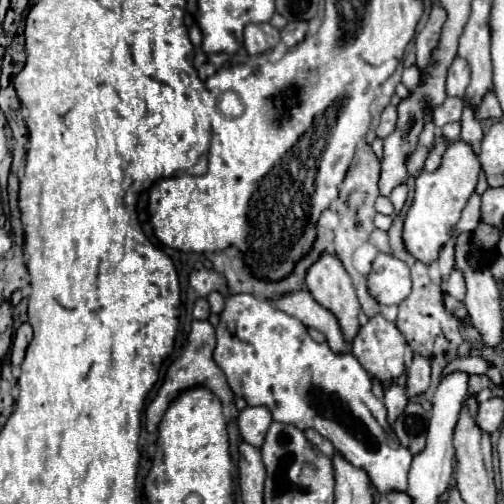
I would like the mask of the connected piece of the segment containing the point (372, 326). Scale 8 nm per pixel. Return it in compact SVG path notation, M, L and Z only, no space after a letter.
M375 315L369 319L367 325L361 327L361 331L357 333L357 339L353 341L353 355L357 357L357 361L365 367L365 371L383 385L383 389L387 391L391 387L391 383L403 375L405 371L405 337L401 335L401 331L397 331L397 327L393 323L389 323L383 315Z

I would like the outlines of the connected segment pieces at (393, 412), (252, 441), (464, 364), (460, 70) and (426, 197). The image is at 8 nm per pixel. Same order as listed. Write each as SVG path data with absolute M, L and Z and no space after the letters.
M393 385L387 393L385 393L385 397L383 397L383 403L385 403L385 407L387 407L387 411L389 411L389 423L393 423L393 419L397 419L397 415L401 415L401 411L405 409L405 405L407 405L407 393L405 393L405 389L401 387L401 385Z
M247 407L239 415L239 431L245 443L253 447L261 447L265 433L271 425L271 413L267 407Z
M469 356L466 358L457 358L450 362L442 372L441 378L455 371L463 371L468 374L486 374L489 362L480 356Z
M455 59L447 71L447 95L463 97L467 85L469 85L469 65L465 63L465 59Z
M455 141L445 151L443 163L435 173L421 173L417 177L415 197L403 221L403 243L405 249L421 263L429 265L439 257L439 251L443 249L443 245L449 239L449 233L459 221L461 209L465 207L469 195L475 191L479 167L481 165L473 149L463 141Z

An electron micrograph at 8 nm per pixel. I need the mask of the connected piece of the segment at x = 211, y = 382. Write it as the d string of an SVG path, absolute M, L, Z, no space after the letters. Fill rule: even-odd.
M193 321L193 327L191 327L191 333L189 333L187 342L184 346L181 357L171 363L171 367L167 369L167 375L165 375L165 381L157 393L157 397L151 401L151 405L147 407L145 411L145 427L149 429L157 429L159 427L159 421L165 413L165 409L169 407L169 403L185 389L191 389L195 385L201 385L201 387L207 387L210 391L213 391L221 403L233 403L233 397L227 399L227 395L233 395L231 391L227 391L227 383L225 383L225 375L223 371L217 367L217 363L213 363L213 347L215 347L215 329L209 321ZM147 417L151 419L151 425L147 425Z

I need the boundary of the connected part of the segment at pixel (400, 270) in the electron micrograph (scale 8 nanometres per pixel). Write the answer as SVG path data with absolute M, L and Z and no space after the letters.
M379 253L367 275L369 295L381 305L399 305L411 291L409 267L393 255Z

